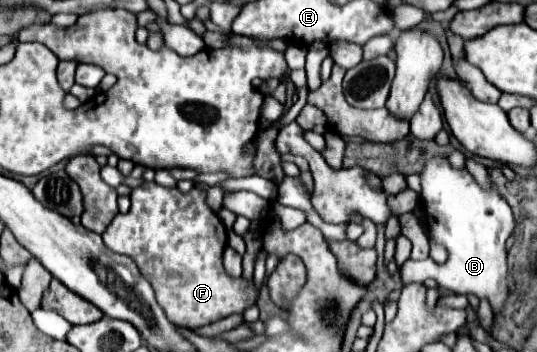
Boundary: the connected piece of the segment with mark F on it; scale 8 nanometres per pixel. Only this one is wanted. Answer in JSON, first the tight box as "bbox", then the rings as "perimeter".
{"bbox":[102,183,256,327],"perimeter":[[[144,183],[132,191],[132,207],[126,215],[118,213],[102,233],[104,245],[120,255],[130,255],[140,273],[150,281],[158,305],[166,317],[180,327],[202,327],[232,313],[242,313],[256,301],[256,289],[244,279],[232,279],[222,267],[222,251],[226,247],[226,227],[220,217],[206,205],[206,191],[192,189],[188,195],[178,189],[166,189],[156,183]]]}

